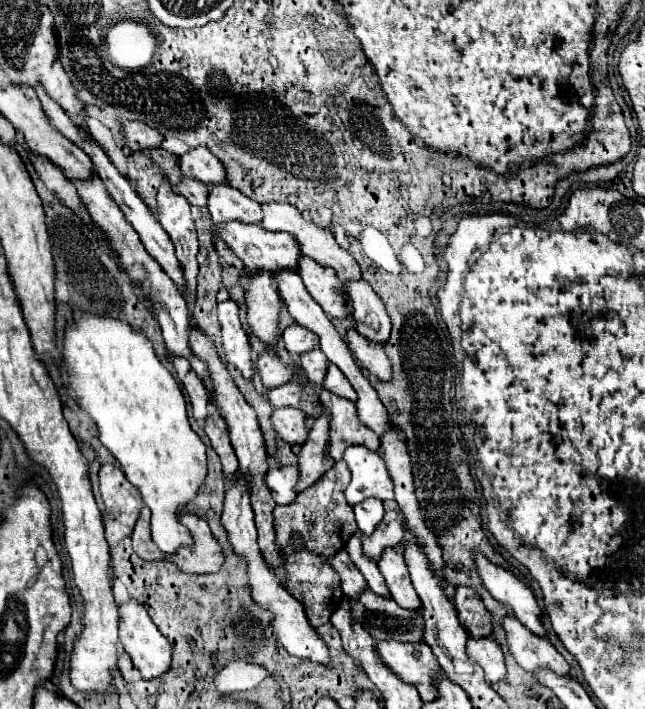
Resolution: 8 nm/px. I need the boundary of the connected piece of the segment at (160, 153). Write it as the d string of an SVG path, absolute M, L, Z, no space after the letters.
M153 148L153 150L145 150L145 154L163 170L163 176L167 178L167 182L171 186L175 186L181 180L181 172L179 172L179 162L177 156L163 150L163 148Z

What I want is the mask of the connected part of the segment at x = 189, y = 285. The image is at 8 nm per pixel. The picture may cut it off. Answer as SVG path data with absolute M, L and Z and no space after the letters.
M163 182L157 192L157 208L159 208L159 224L169 234L175 256L179 258L183 276L185 276L185 298L195 302L195 286L197 286L197 234L191 218L191 204L173 192L173 188Z

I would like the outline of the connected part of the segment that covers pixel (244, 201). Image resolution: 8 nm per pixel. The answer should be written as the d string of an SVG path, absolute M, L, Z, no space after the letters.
M223 184L213 186L207 200L207 210L211 212L211 220L215 224L227 222L227 220L239 220L247 224L255 224L261 220L261 208L259 202L247 198L237 188Z

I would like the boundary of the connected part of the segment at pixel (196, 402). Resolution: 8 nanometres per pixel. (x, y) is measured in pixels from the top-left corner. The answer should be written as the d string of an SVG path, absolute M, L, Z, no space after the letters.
M169 354L171 362L175 364L175 370L177 370L177 376L181 380L181 384L185 386L187 394L189 394L189 400L191 400L191 406L193 406L193 416L197 422L203 422L209 414L207 406L209 406L209 394L201 382L201 378L191 370L189 362L183 360L183 358L175 358L173 354Z

